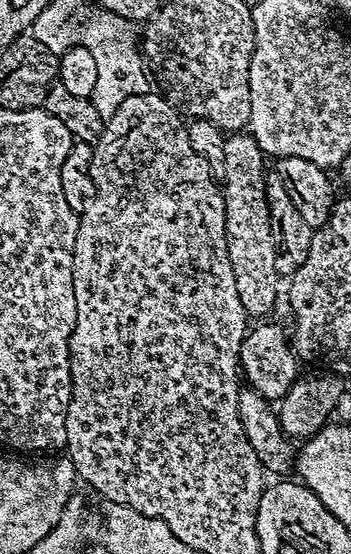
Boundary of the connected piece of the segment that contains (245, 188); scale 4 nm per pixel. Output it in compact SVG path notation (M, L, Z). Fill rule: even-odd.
M233 133L225 141L225 169L223 172L223 194L225 196L225 228L227 229L227 253L235 269L235 289L239 289L239 301L243 301L246 316L261 321L277 307L277 294L282 294L283 277L275 269L277 242L273 236L273 222L269 216L269 201L265 192L267 156L252 133Z

